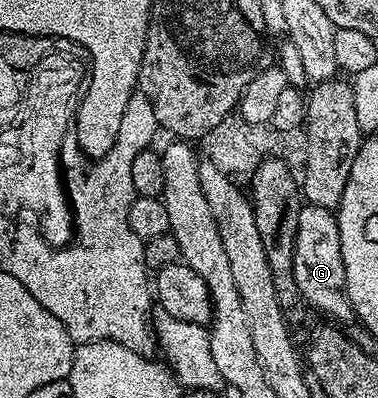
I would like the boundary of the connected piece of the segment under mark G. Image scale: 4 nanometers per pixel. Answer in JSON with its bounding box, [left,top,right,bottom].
[292,204,355,322]

